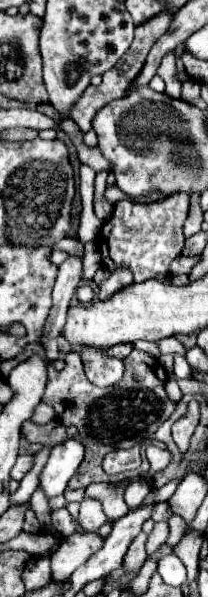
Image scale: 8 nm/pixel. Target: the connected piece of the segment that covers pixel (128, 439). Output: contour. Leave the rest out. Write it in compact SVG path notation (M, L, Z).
M133 349L123 359L123 363L125 363L123 379L109 389L99 389L85 377L83 363L77 351L67 353L67 365L63 371L57 371L50 361L47 363L48 379L43 403L49 403L57 411L57 417L63 425L75 425L79 429L77 439L87 449L85 461L69 481L71 489L87 487L91 481L107 481L107 473L101 467L103 457L109 451L117 449L119 445L127 443L133 445L133 441L139 443L141 439L151 437L151 433L157 431L161 421L165 421L165 393L153 395L153 391L149 389L149 365L161 363L153 355L139 349Z

